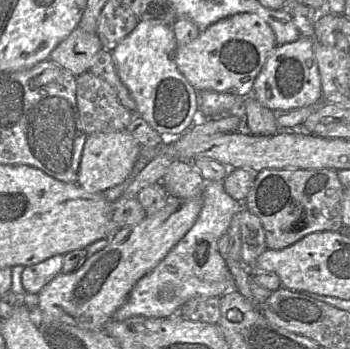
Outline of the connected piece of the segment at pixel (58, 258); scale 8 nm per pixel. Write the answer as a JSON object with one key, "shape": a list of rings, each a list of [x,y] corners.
{"shape":[[[55,255],[38,264],[26,266],[22,273],[22,285],[26,292],[39,294],[55,276],[62,273],[64,255]]]}

